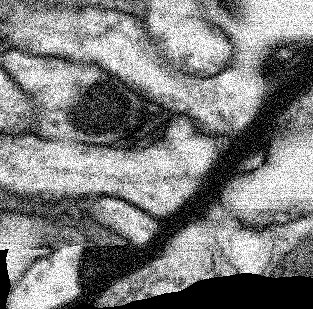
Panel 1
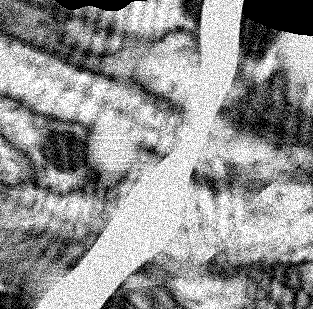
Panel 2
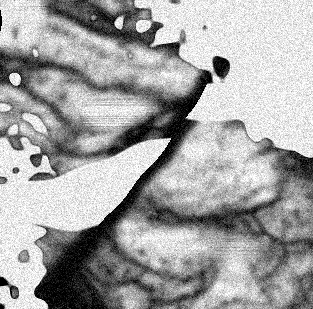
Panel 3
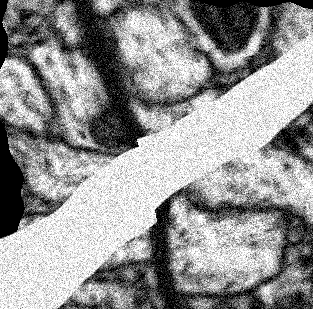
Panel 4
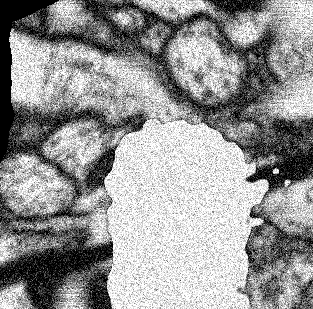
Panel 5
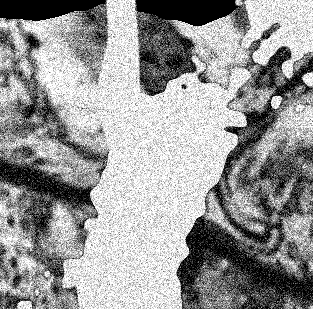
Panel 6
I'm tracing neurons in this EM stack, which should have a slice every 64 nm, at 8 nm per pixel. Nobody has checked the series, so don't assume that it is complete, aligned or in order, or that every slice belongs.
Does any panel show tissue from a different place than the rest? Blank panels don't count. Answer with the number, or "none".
6

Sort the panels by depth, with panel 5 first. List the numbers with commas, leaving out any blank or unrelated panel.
5, 3, 2, 1, 4

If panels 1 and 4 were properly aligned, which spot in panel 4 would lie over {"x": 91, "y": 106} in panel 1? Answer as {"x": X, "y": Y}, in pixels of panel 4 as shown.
{"x": 110, "y": 123}

